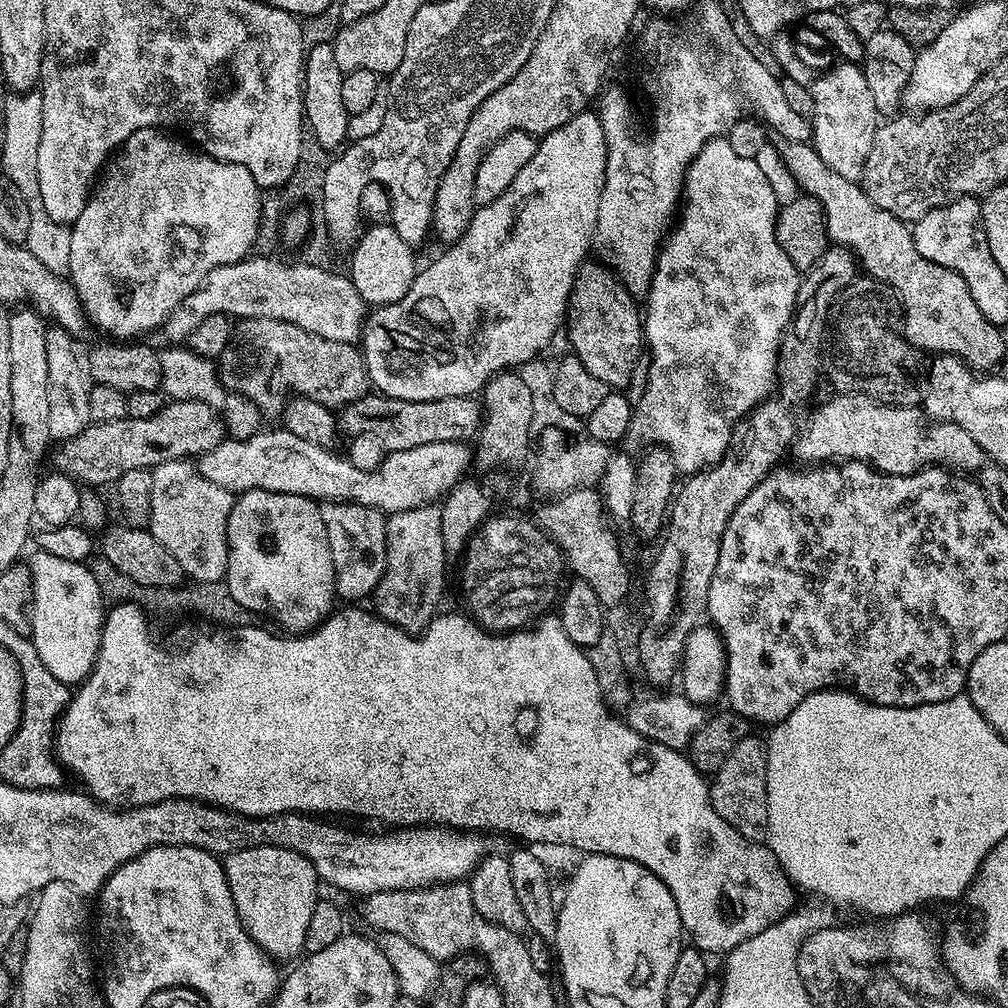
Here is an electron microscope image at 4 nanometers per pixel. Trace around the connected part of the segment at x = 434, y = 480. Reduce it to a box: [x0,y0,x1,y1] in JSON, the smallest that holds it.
[198,426,474,514]

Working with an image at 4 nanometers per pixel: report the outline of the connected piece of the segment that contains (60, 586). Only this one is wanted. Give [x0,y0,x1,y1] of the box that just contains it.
[26,550,106,686]

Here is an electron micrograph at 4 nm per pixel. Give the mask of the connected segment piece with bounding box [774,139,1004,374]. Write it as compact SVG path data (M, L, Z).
M777 139L774 147L782 162L786 162L786 170L794 174L794 182L801 193L819 202L829 241L851 250L859 267L863 271L865 268L871 279L881 280L900 299L904 307L902 335L913 348L921 353L957 356L980 374L995 369L1001 363L1004 336L1000 332L1003 331L988 323L970 294L970 286L966 286L954 270L946 270L946 266L938 266L938 262L930 262L930 258L922 258L922 254L918 254L912 229L905 221L878 207L859 183L830 170L811 143Z

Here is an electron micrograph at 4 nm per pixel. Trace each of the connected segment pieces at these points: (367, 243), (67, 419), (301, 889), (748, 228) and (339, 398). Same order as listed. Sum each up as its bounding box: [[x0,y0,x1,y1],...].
[[350,222,418,306],[46,326,90,442],[223,846,318,962],[628,138,802,473],[218,316,370,417]]

